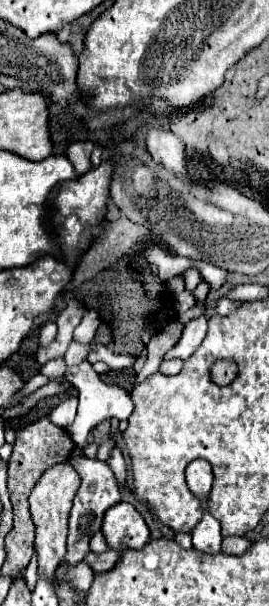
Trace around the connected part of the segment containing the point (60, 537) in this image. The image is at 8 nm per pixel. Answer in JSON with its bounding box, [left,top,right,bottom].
[30,463,78,579]

